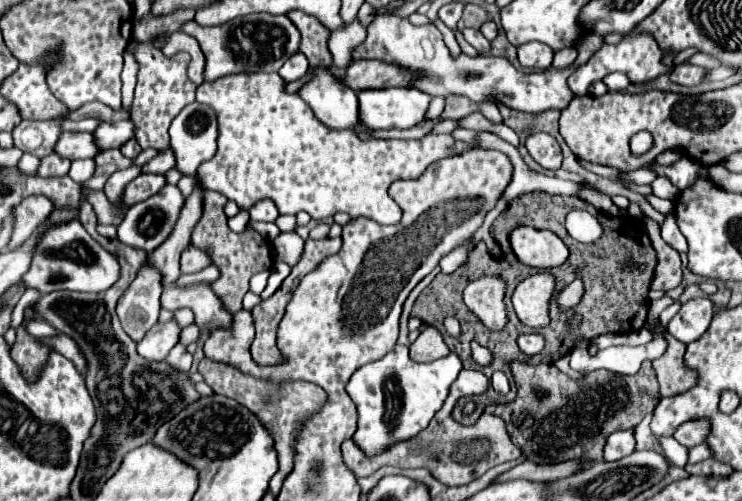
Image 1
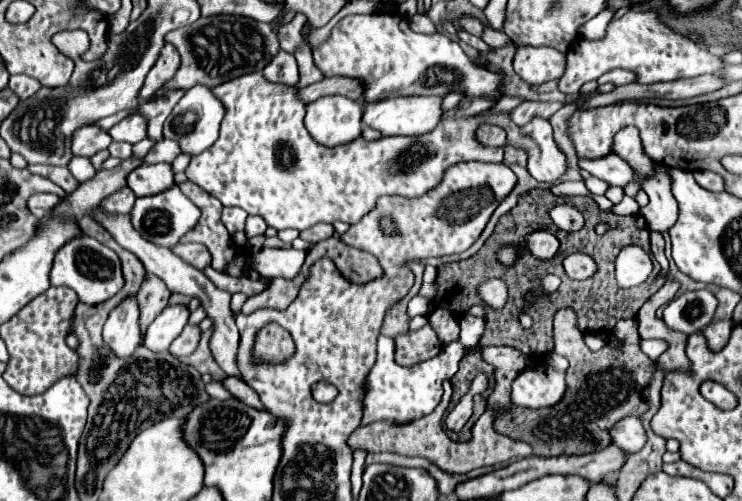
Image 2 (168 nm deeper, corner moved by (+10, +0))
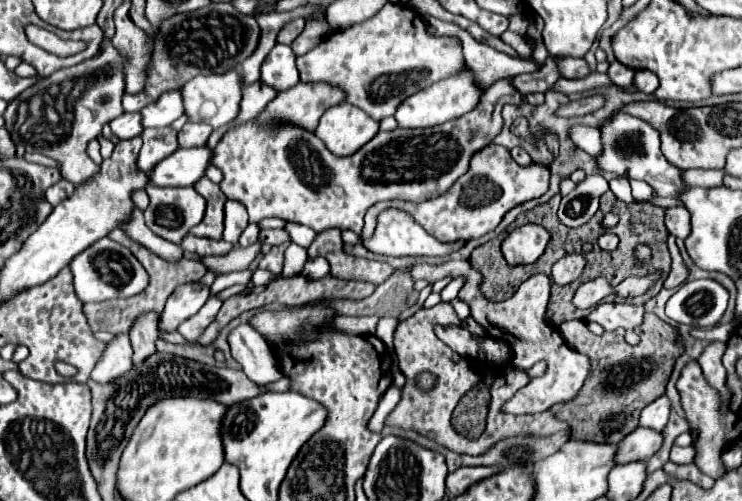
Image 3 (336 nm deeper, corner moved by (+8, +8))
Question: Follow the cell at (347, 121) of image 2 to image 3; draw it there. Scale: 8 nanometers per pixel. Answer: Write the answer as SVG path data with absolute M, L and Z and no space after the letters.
M346 100L326 108L316 128L316 136L336 156L350 156L362 148L376 132L378 122Z

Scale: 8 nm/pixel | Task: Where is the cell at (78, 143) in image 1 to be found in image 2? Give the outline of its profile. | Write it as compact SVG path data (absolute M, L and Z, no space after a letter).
M88 126L88 128L80 128L74 132L72 138L72 152L76 156L92 156L98 150L104 150L112 144L112 138L108 136L106 130L98 128L98 126Z

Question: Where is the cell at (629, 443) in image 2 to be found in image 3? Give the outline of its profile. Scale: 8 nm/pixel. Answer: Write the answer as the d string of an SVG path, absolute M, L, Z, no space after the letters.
M660 396L658 400L654 400L654 402L648 404L646 408L642 408L638 426L660 432L660 430L664 428L666 420L668 420L668 412L670 412L670 402L668 402L666 396Z

